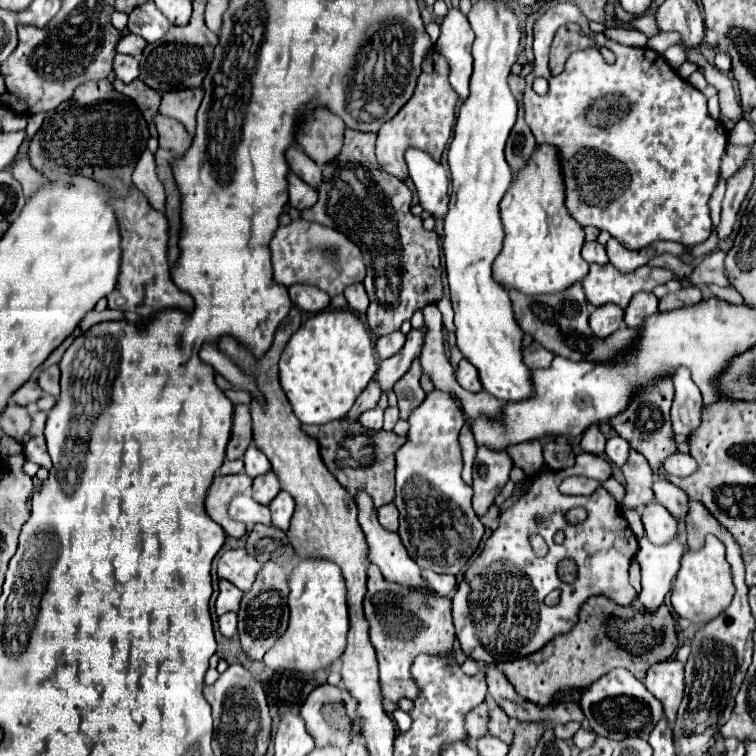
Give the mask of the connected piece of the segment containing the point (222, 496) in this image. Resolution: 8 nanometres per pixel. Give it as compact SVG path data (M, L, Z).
M246 472L232 476L216 476L206 494L206 514L224 528L226 536L242 538L246 534L246 526L240 522L232 522L228 516L228 500L236 492L246 492L252 486L252 478Z

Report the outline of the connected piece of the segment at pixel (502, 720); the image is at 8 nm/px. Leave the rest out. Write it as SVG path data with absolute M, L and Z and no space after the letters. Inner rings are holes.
M494 706L490 710L490 720L488 720L488 732L500 740L504 740L506 744L512 742L512 728L510 728L510 718L506 716L506 712L498 706Z

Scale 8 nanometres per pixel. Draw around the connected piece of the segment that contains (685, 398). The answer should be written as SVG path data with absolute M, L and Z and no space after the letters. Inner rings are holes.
M680 366L674 374L674 402L672 402L672 428L676 434L688 436L700 424L702 394L700 388L692 382L690 370Z

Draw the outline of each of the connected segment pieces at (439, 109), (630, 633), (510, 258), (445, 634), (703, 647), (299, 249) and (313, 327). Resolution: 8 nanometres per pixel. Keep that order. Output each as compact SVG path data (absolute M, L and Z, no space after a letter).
M430 50L428 58L422 64L422 76L418 80L414 96L406 102L406 106L388 122L382 124L378 130L376 140L376 158L378 164L390 172L392 176L404 180L408 176L408 168L404 162L404 150L408 146L426 148L436 160L440 160L440 154L444 152L456 118L456 92L452 92L452 86L448 84L448 62L442 56L436 56L434 50Z
M592 596L580 606L578 622L570 632L552 638L538 652L502 662L498 664L498 668L506 674L510 684L514 684L516 692L522 698L538 706L548 706L558 700L564 688L584 692L594 680L602 676L602 648L604 674L614 668L626 668L638 680L644 680L646 670L652 664L668 660L678 648L678 636L670 610L666 608L666 604L656 610L648 610L644 606L636 608L634 604L622 606L606 596Z
M538 146L536 156L528 160L528 168L516 176L516 182L504 194L500 218L506 236L504 248L494 260L492 276L502 288L518 290L528 296L558 294L588 274L590 264L580 256L584 230L564 208L564 184L556 148Z
M378 566L368 568L368 592L364 598L364 614L370 622L370 640L378 656L382 704L388 714L398 708L400 698L416 698L410 666L418 654L448 652L456 639L452 624L452 603L449 597L432 596L432 610L420 608L420 596L408 596L404 588L386 584Z
M690 500L688 506L690 506L690 512L686 514L688 548L700 548L700 544L704 544L704 536L714 534L726 546L726 560L732 566L732 580L736 588L730 606L694 634L692 652L686 662L686 694L678 710L674 726L674 742L680 752L700 752L700 748L716 734L716 730L720 730L724 722L730 720L734 708L734 696L740 690L740 684L752 660L754 620L748 606L748 586L744 584L744 562L738 544L732 540L730 532L724 526L720 526L712 516L706 516L708 510L700 502Z
M304 218L292 220L288 226L278 226L270 240L274 282L282 286L292 284L312 284L330 296L338 296L346 286L354 282L362 282L366 274L366 266L362 260L360 248L350 242L344 234L336 232L318 222L308 222Z
M324 310L308 318L288 340L280 358L280 384L302 424L344 418L378 370L368 328L348 310Z

